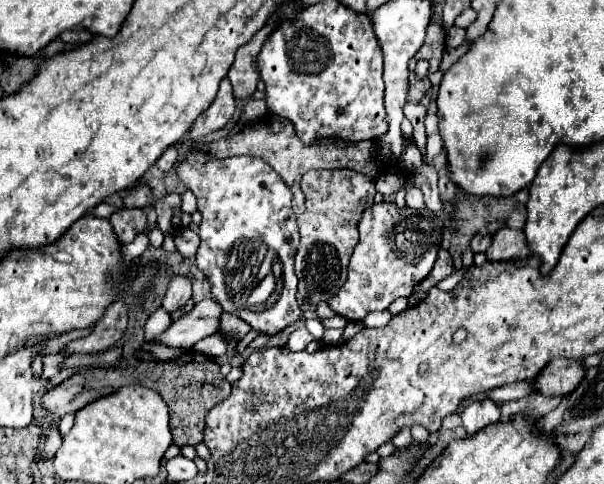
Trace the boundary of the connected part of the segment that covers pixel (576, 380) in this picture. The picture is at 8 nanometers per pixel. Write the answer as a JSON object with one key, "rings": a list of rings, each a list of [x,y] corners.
{"rings":[[[559,357],[549,361],[539,371],[539,377],[531,379],[529,385],[543,395],[567,395],[581,383],[583,377],[585,369],[581,361]]]}

